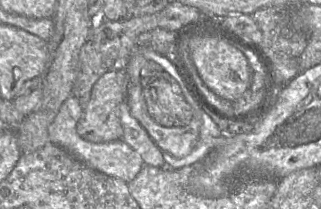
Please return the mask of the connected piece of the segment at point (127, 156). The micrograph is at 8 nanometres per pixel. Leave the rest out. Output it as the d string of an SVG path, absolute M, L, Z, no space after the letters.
M70 95L63 102L57 116L48 128L49 141L66 150L89 168L121 179L126 183L131 182L144 166L141 156L122 139L104 143L93 143L83 139L76 130L82 113L83 108L80 102L75 96Z

